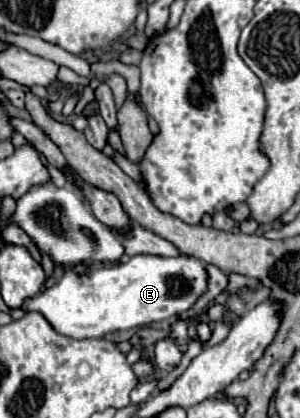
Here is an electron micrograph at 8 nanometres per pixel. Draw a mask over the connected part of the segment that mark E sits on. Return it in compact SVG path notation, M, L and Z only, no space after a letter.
M136 255L124 265L100 267L98 271L90 271L82 277L68 269L56 285L44 289L32 299L26 299L22 307L26 311L42 313L50 325L66 337L90 339L176 317L188 311L206 287L208 271L200 259L190 255Z

